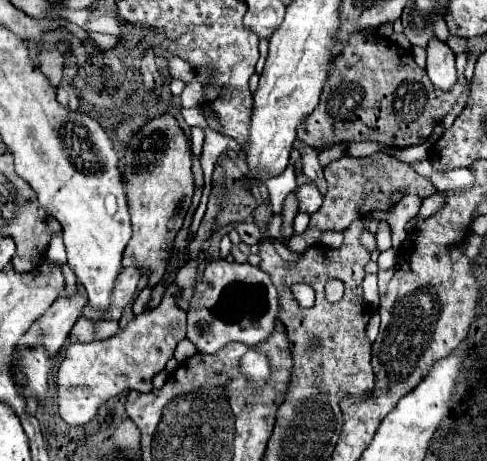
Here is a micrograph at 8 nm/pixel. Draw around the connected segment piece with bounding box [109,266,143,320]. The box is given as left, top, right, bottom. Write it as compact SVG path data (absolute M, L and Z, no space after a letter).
M131 266L131 268L125 268L117 282L115 282L115 288L113 288L113 304L111 304L111 312L109 312L109 318L113 320L119 320L125 306L129 302L133 302L133 296L137 292L137 284L139 284L139 278L141 278L143 270L139 266Z

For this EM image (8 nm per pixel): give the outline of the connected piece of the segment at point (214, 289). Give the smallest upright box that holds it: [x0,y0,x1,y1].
[187,258,279,354]

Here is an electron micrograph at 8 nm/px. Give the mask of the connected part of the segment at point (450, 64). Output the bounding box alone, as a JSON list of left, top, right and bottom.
[425,38,457,92]

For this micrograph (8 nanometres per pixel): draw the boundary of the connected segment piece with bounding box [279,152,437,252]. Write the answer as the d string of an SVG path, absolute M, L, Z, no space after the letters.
M381 152L365 156L365 158L343 156L325 168L325 180L327 180L327 196L325 196L325 202L319 208L319 212L315 212L311 216L309 228L303 234L293 234L287 240L283 240L283 236L279 236L281 244L287 246L291 252L303 252L305 246L317 244L321 238L321 232L347 230L353 222L353 214L367 214L369 210L385 210L385 212L393 210L393 202L391 202L393 192L403 192L405 196L417 194L419 198L427 198L437 192L425 176L419 176L413 170L411 164L401 162L395 156L381 154Z

